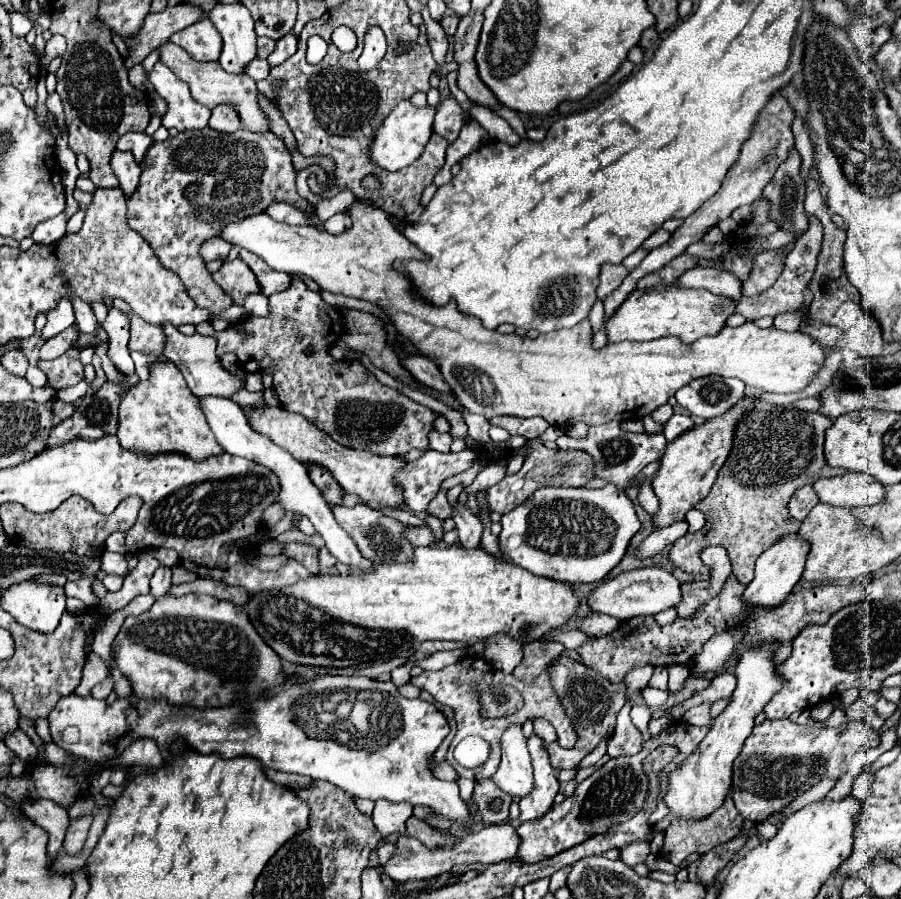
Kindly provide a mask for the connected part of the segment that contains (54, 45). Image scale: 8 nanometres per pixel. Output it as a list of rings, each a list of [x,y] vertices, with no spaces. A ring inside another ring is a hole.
[[[53,35],[47,42],[45,47],[45,56],[41,60],[42,68],[47,70],[51,60],[60,56],[62,57],[66,51],[67,44],[64,37]]]

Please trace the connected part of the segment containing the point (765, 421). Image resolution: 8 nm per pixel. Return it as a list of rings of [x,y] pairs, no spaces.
[[[757,402],[757,406],[737,422],[733,448],[719,470],[717,482],[695,506],[705,514],[707,524],[699,532],[685,534],[685,538],[673,544],[669,554],[673,564],[689,574],[709,574],[709,568],[705,568],[699,558],[699,548],[719,544],[727,548],[733,574],[747,586],[753,580],[753,564],[757,556],[761,556],[761,552],[765,552],[765,548],[779,536],[799,532],[801,522],[789,516],[787,500],[801,488],[801,482],[809,484],[811,478],[813,484],[823,478],[823,474],[825,478],[837,474],[837,468],[827,466],[823,458],[823,438],[831,424],[833,420],[819,412]]]

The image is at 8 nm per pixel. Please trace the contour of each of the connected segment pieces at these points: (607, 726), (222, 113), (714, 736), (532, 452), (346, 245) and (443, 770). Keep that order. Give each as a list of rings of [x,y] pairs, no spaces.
[[[557,658],[553,662],[553,688],[557,688],[557,696],[561,696],[565,712],[569,712],[569,718],[577,724],[579,742],[571,750],[561,748],[557,742],[551,743],[548,747],[549,761],[556,770],[574,769],[601,740],[609,740],[613,736],[615,718],[625,704],[627,688],[625,684],[613,684],[605,680],[601,674],[593,672],[593,668],[573,662],[571,658]]]
[[[215,108],[211,112],[211,120],[209,120],[209,128],[223,132],[223,134],[231,134],[239,130],[239,120],[237,120],[237,112],[233,112],[233,108]]]
[[[763,644],[763,646],[747,648],[741,654],[735,666],[737,688],[733,692],[731,704],[713,720],[711,730],[699,742],[697,750],[683,764],[679,764],[675,770],[669,772],[667,792],[663,800],[673,818],[703,820],[709,814],[713,814],[717,808],[721,808],[721,804],[729,796],[731,766],[733,766],[733,760],[739,756],[743,742],[747,740],[749,732],[755,726],[753,718],[763,710],[763,706],[773,698],[773,694],[783,684],[781,676],[777,676],[777,664],[773,662],[773,650],[775,650],[773,644]]]
[[[533,440],[533,442],[527,442],[527,456],[525,456],[525,462],[523,462],[523,468],[517,472],[517,474],[505,474],[505,478],[491,486],[487,490],[487,504],[493,512],[499,512],[499,514],[507,514],[511,512],[517,504],[523,504],[527,500],[527,496],[531,496],[537,488],[543,488],[543,486],[563,486],[563,488],[577,488],[577,486],[583,486],[587,482],[591,482],[595,476],[593,476],[593,458],[589,458],[585,452],[565,452],[565,450],[549,450],[543,446],[543,442],[539,440]]]
[[[355,196],[355,202],[345,212],[351,216],[353,226],[337,236],[327,234],[323,228],[315,226],[277,224],[267,214],[261,214],[225,226],[221,238],[231,244],[239,244],[249,252],[255,252],[277,272],[287,272],[287,274],[301,272],[313,278],[321,286],[321,290],[363,298],[381,306],[387,312],[387,316],[393,320],[397,332],[407,336],[423,356],[433,358],[433,362],[441,368],[445,382],[453,388],[461,406],[469,412],[485,416],[487,420],[491,420],[493,416],[519,416],[519,418],[541,416],[551,426],[569,426],[575,420],[585,422],[589,426],[599,426],[611,420],[617,422],[635,420],[635,418],[641,420],[659,406],[667,404],[667,400],[679,388],[683,388],[695,378],[719,374],[729,378],[741,378],[745,380],[747,386],[757,390],[787,394],[805,388],[809,384],[809,378],[815,376],[815,372],[821,368],[825,360],[825,350],[815,338],[801,332],[783,332],[773,326],[759,328],[753,322],[745,322],[739,328],[725,326],[723,332],[719,332],[717,336],[703,336],[693,344],[685,344],[677,336],[669,336],[651,342],[629,342],[629,340],[617,344],[609,342],[601,350],[593,348],[593,330],[587,318],[569,330],[555,330],[549,334],[541,334],[535,340],[521,338],[517,334],[499,334],[495,330],[487,330],[477,318],[461,314],[457,310],[457,304],[453,304],[453,300],[445,308],[437,308],[421,300],[413,292],[407,276],[401,276],[401,272],[393,272],[391,264],[397,258],[425,260],[425,254],[393,228],[389,216],[381,208],[375,208],[369,200]]]
[[[429,756],[428,766],[432,774],[440,780],[456,781],[458,779],[455,768],[447,760],[435,762],[435,756]]]

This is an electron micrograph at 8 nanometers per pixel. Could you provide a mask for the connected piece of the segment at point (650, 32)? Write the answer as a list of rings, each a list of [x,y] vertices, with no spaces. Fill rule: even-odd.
[[[647,28],[647,30],[643,32],[643,36],[641,36],[641,46],[643,46],[645,50],[649,50],[649,48],[655,48],[657,42],[659,42],[657,30],[655,30],[655,28]]]

